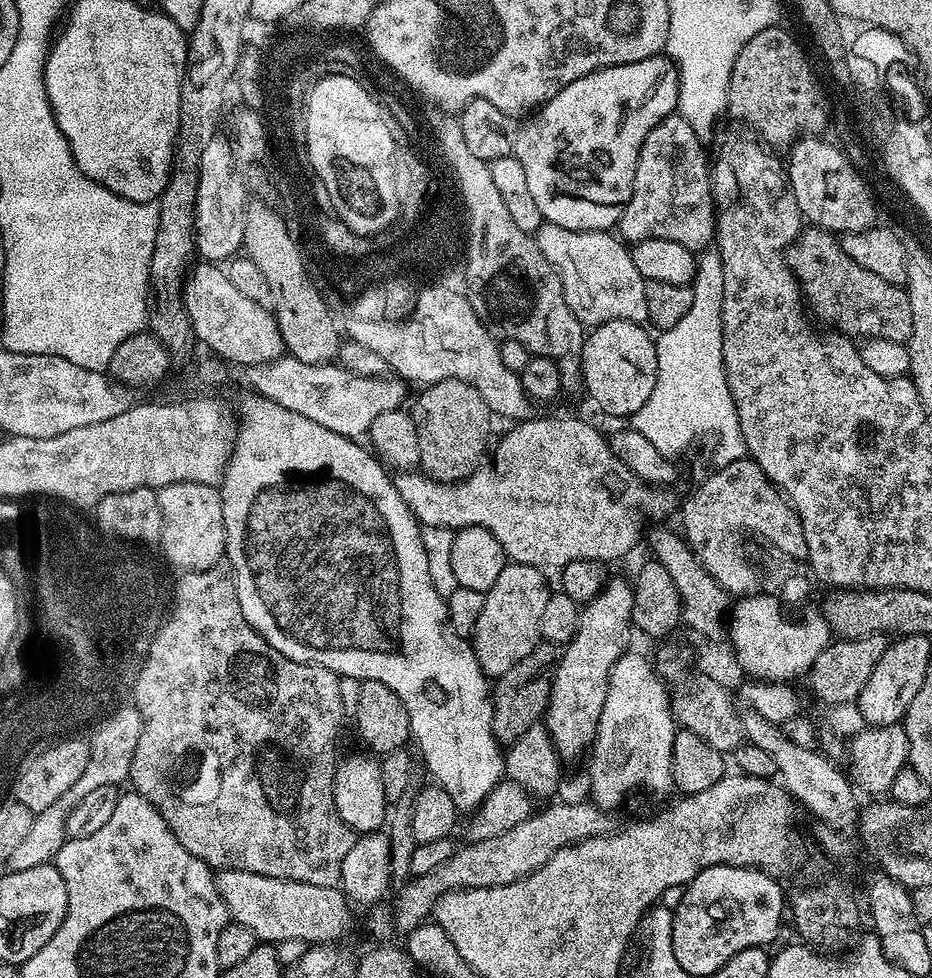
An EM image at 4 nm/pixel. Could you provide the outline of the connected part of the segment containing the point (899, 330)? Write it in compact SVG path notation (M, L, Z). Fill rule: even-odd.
M817 226L801 231L786 253L788 264L800 282L804 303L817 321L828 324L829 329L839 329L849 338L869 340L899 340L906 342L912 333L910 298L899 284L886 282L878 274L870 274L858 262L852 261L842 250L839 239L833 233Z

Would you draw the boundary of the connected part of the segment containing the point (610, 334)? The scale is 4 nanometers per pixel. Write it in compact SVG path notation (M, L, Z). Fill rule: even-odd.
M611 320L595 325L584 338L584 349L580 355L580 375L583 391L588 391L589 398L606 415L631 418L642 406L646 406L646 398L650 398L650 390L654 390L654 382L658 378L658 354L653 333L644 324L625 320Z

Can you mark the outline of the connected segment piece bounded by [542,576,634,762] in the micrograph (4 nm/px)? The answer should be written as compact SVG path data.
M620 576L611 580L612 577L589 604L579 609L577 630L572 639L563 645L552 679L548 707L542 717L556 752L564 762L576 760L591 749L602 718L602 702L606 702L610 672L620 655L629 651L628 639L634 636L633 585L629 581L627 584Z

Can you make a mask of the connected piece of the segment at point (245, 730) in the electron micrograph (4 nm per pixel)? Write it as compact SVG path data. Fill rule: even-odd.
M221 562L216 567L207 568L201 572L184 572L183 575L184 585L180 589L180 604L176 604L176 616L172 616L172 624L168 624L168 628L164 628L164 632L160 632L160 640L156 640L156 648L152 648L147 667L144 668L143 676L140 676L138 686L135 689L134 703L137 710L140 711L140 717L144 720L144 729L138 740L138 750L134 752L134 762L130 764L128 780L131 787L139 796L146 798L146 802L154 805L158 814L162 814L162 818L166 822L166 826L170 826L174 838L178 838L178 842L182 842L182 846L186 846L186 850L190 850L190 854L194 854L194 858L206 862L208 867L213 870L246 870L254 874L266 874L270 878L286 878L294 882L306 882L314 886L335 888L340 882L342 862L346 859L346 853L350 851L354 839L352 828L346 826L346 822L342 822L342 818L334 806L334 778L338 767L336 739L340 736L340 723L344 724L346 720L342 710L341 691L339 690L341 677L328 668L323 668L317 664L294 662L290 658L286 658L286 654L278 654L278 650L274 650L274 646L270 646L270 642L266 642L266 638L262 638L262 634L258 634L258 630L254 630L254 626L250 626L250 622L246 622L246 618L242 614L242 606L238 602L236 581L227 563Z

